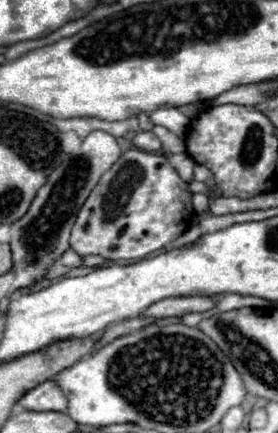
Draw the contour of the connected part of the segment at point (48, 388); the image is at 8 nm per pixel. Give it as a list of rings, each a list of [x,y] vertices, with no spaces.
[[[44,381],[38,387],[26,391],[18,405],[26,411],[66,411],[64,393],[60,393],[60,387],[54,381]]]

